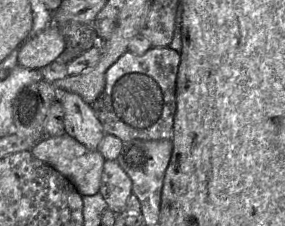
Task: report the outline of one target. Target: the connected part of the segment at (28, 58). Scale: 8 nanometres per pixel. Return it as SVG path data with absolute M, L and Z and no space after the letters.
M51 25L21 48L18 64L28 69L44 68L58 59L65 48L65 40L59 29Z

